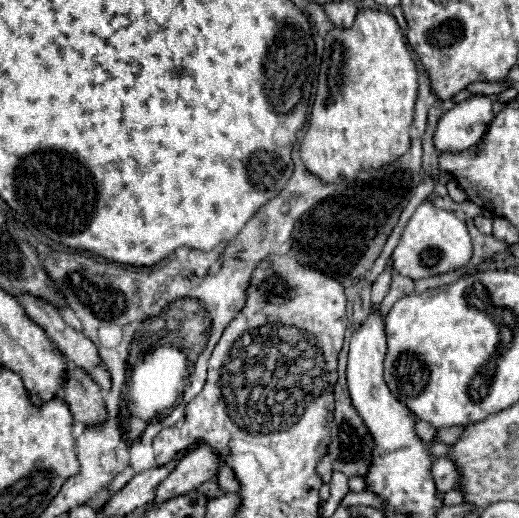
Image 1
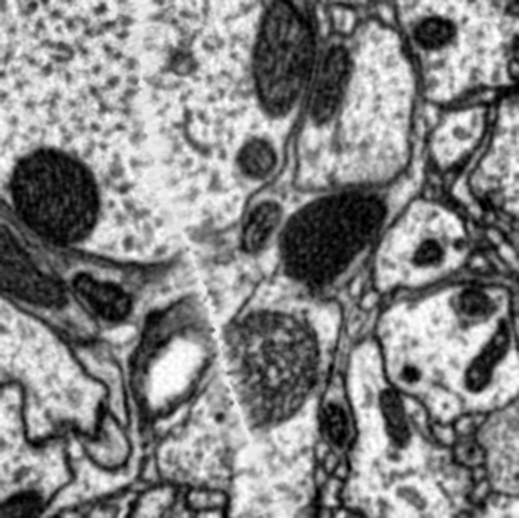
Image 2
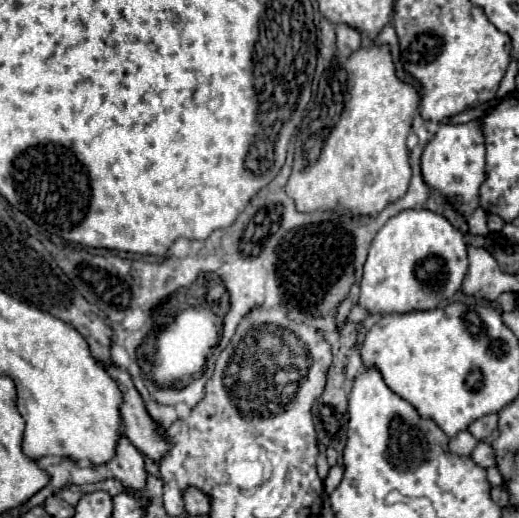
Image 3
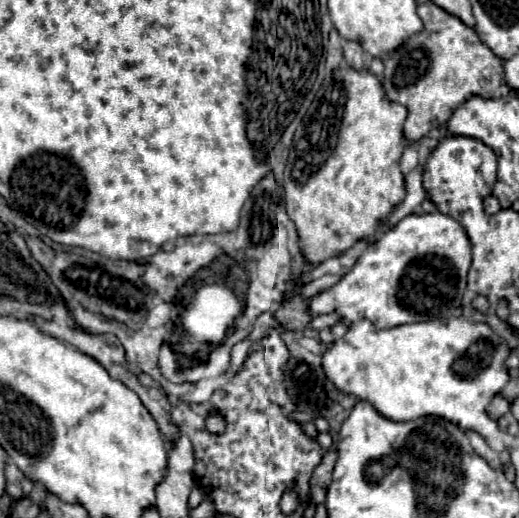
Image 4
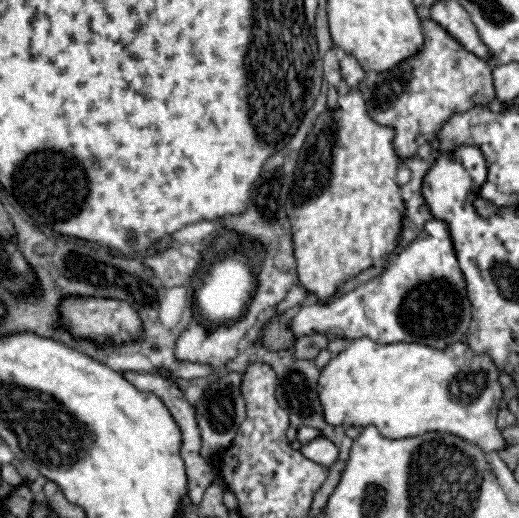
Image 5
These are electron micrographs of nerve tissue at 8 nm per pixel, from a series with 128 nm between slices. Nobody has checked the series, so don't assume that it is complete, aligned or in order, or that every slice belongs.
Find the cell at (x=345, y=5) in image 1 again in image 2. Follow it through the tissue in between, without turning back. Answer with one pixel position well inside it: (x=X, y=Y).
(x=345, y=19)

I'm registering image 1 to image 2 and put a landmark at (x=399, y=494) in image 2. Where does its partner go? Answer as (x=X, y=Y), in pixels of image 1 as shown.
(x=401, y=501)

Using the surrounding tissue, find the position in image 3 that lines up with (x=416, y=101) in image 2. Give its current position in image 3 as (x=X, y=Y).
(x=418, y=108)

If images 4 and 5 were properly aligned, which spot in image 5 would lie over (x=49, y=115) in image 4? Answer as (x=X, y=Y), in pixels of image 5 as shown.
(x=52, y=112)

